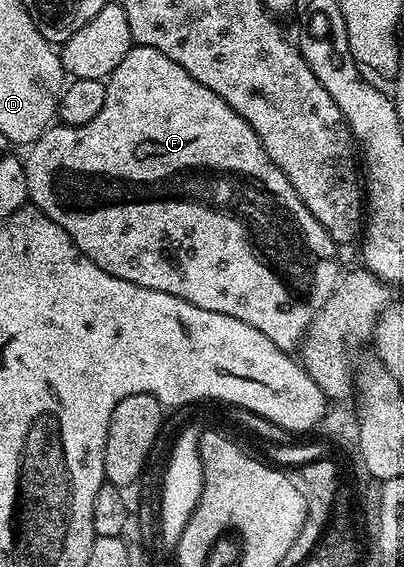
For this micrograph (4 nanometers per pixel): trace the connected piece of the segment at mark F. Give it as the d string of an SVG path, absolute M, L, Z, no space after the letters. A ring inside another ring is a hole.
M134 45L119 60L108 78L104 79L105 99L99 113L87 120L87 124L79 124L62 128L54 124L39 136L36 142L28 147L29 158L25 162L25 175L29 189L29 202L36 209L42 210L84 254L88 256L103 272L111 272L111 276L119 276L119 280L127 280L131 284L139 284L143 288L151 288L155 292L167 292L171 296L179 296L179 300L187 300L187 304L195 304L195 308L207 308L207 312L223 312L223 316L235 316L235 320L243 320L243 324L251 324L251 328L259 328L271 344L280 350L293 352L300 347L305 330L326 309L332 299L333 291L339 286L337 274L338 243L331 240L327 228L311 216L307 204L299 200L299 192L291 188L291 180L283 176L279 164L267 156L259 136L215 92L208 90L195 76L183 72L175 60L167 60L163 52L155 48Z

